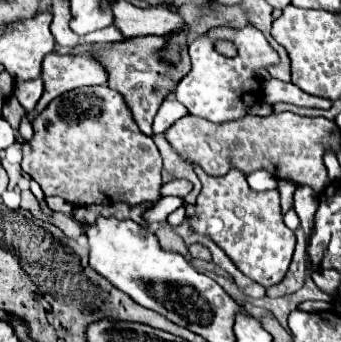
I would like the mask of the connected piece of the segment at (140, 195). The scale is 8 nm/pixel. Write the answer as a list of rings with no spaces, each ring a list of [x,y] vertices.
[[[89,86],[81,90],[71,90],[61,96],[57,96],[37,118],[33,118],[33,138],[23,144],[23,160],[21,160],[21,170],[27,172],[43,190],[47,196],[61,196],[63,200],[71,202],[73,206],[89,206],[89,204],[115,204],[115,202],[127,202],[131,206],[137,206],[141,202],[157,202],[159,200],[159,190],[161,190],[161,154],[151,138],[141,134],[139,126],[135,124],[129,106],[125,104],[125,98],[111,90],[109,86]]]

